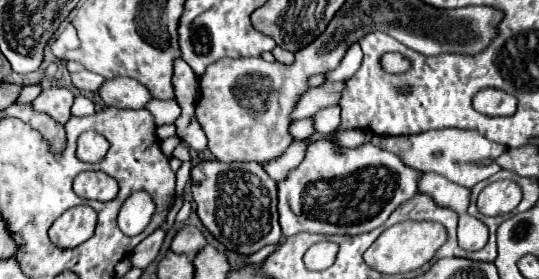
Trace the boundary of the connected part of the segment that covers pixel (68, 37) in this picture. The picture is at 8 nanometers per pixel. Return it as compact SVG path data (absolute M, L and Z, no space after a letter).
M68 24L68 26L64 28L64 32L58 36L58 40L52 44L52 52L54 52L54 56L62 58L68 50L74 50L74 48L78 48L78 46L80 46L78 32L74 30L72 24Z

